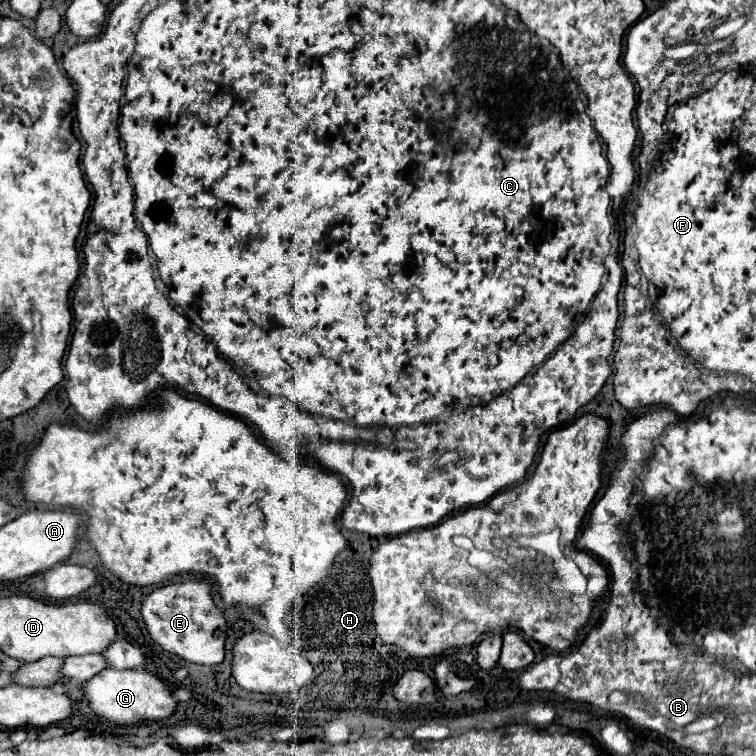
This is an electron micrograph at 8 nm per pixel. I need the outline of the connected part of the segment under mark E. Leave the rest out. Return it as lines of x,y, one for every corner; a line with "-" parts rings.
185,580
153,590
143,606
141,616
149,636
167,652
193,664
221,664
225,656
225,618
215,608
209,584
203,580

